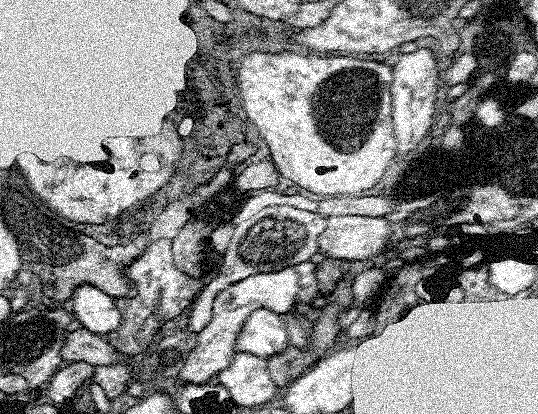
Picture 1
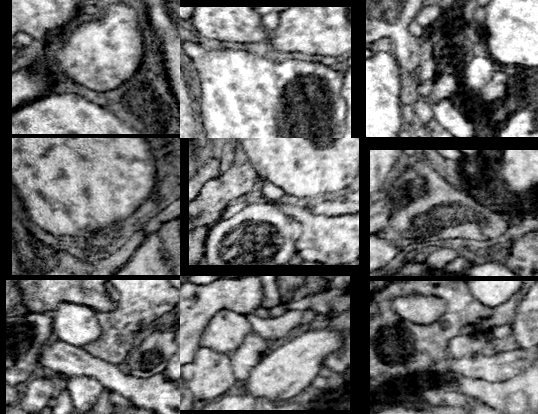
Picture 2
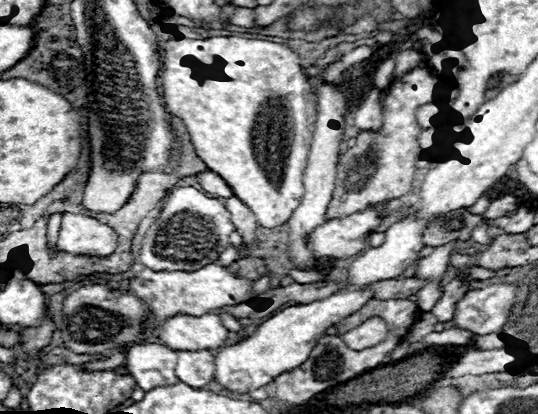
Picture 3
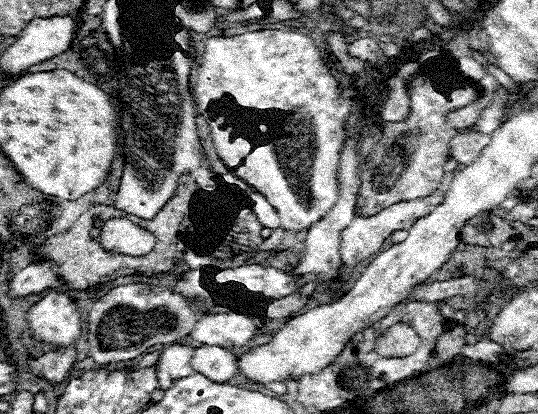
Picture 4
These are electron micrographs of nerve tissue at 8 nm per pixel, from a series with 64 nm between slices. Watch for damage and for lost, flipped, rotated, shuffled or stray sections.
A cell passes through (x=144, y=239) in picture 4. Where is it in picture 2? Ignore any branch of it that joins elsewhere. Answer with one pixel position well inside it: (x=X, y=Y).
(x=146, y=295)

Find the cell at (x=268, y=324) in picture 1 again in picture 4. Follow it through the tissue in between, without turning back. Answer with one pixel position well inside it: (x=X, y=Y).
(x=235, y=329)

